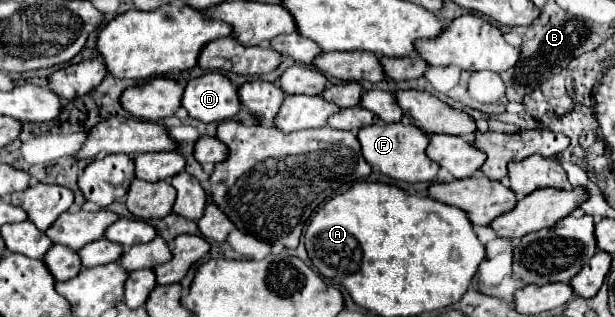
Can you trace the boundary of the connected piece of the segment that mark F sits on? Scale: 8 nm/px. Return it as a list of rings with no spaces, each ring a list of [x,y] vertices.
[[[394,122],[394,124],[364,126],[358,132],[358,142],[362,146],[362,156],[366,158],[366,162],[378,166],[380,172],[388,178],[402,182],[428,182],[434,180],[436,172],[440,170],[440,166],[426,156],[426,146],[428,146],[426,134],[414,124]]]

